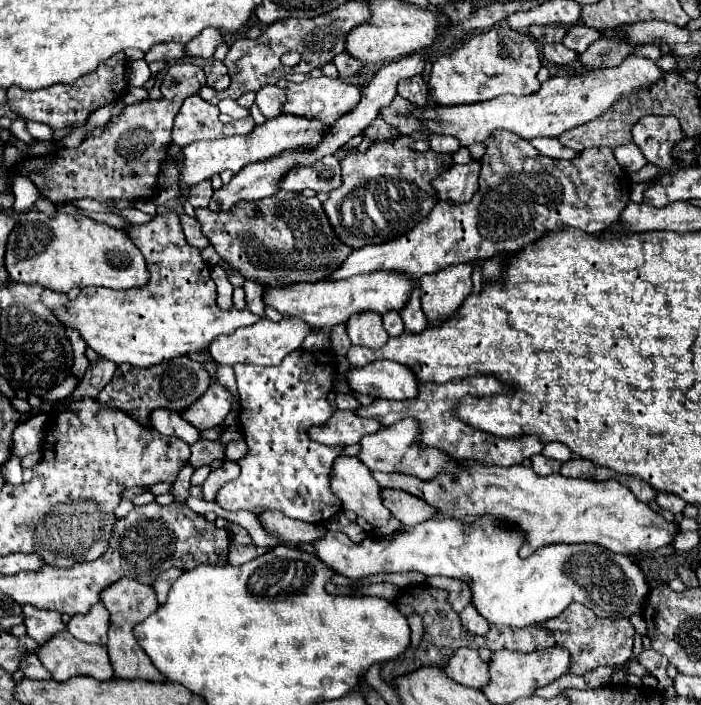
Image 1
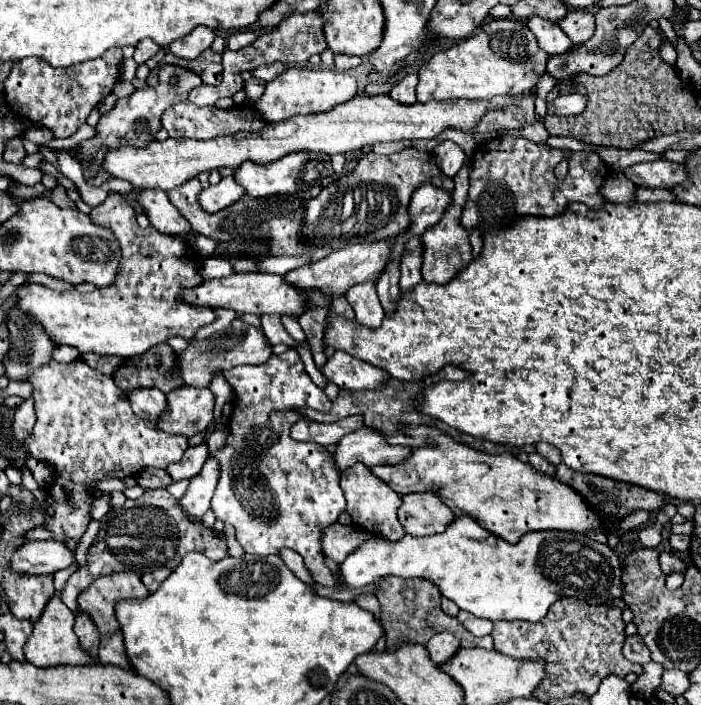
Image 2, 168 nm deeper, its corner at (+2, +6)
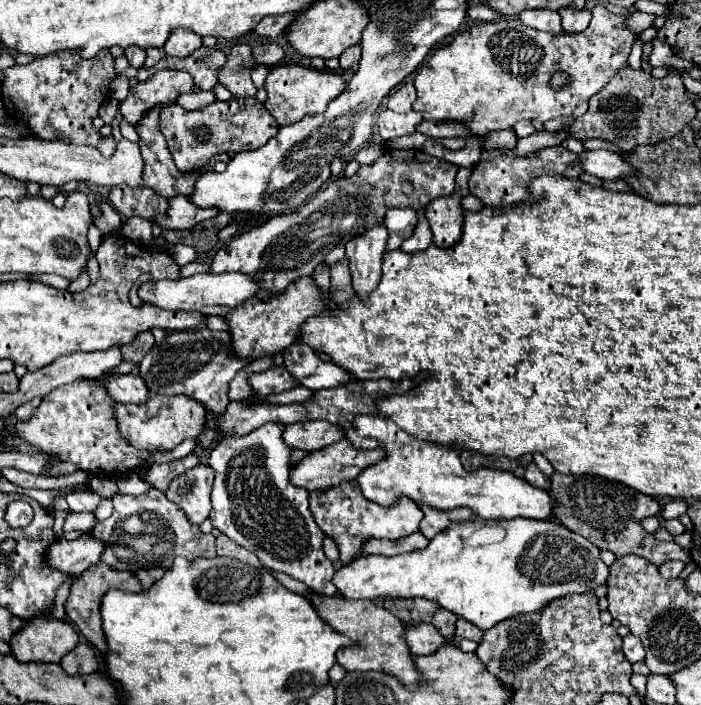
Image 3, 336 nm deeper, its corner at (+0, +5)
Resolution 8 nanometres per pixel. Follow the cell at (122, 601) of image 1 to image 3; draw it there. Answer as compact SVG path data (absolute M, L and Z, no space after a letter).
M98 562L90 568L86 568L72 584L70 588L70 596L66 600L66 614L68 620L80 630L80 634L102 654L106 654L106 642L104 642L104 632L100 628L100 596L106 594L106 590L116 588L116 590L124 590L124 592L140 592L142 586L136 580L136 576L132 572L118 572L112 570L110 566L104 566L104 562Z

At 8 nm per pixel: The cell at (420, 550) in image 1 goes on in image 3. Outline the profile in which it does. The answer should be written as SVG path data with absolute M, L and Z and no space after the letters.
M512 518L512 520L476 520L460 522L450 526L450 530L440 532L430 540L424 550L402 556L360 556L354 562L336 570L332 582L338 592L348 598L426 598L436 602L440 608L456 614L458 618L478 626L480 630L492 628L504 618L542 610L550 600L572 592L592 592L594 588L606 584L608 566L600 560L600 550L592 546L586 538L568 532L564 526L554 524L554 520L532 520L532 518Z

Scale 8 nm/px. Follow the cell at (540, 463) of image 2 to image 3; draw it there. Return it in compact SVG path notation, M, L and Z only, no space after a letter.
M534 462L526 468L524 480L526 480L528 484L536 486L536 488L542 488L542 490L548 490L548 486L550 486L550 478L548 478L548 476L544 476L544 474L538 470L538 466L536 466Z

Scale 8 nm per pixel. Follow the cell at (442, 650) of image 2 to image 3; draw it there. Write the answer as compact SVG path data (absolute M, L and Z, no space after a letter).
M426 622L404 624L404 638L406 638L410 652L422 654L422 656L432 654L442 644L446 644L444 638L440 638L440 634L436 634L436 628L432 624L426 624Z

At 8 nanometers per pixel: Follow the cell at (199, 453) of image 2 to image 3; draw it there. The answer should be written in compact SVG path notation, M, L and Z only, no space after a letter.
M194 454L186 456L186 458L180 458L180 460L172 460L172 462L166 462L166 464L156 464L156 466L150 466L146 476L144 476L144 482L150 484L152 488L164 492L164 486L168 486L168 482L176 476L176 474L182 474L184 470L190 470L192 466L198 464L198 458Z

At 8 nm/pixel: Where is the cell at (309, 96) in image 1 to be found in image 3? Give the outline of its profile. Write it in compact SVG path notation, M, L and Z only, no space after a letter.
M276 64L270 68L266 82L264 82L264 90L268 94L264 108L276 118L280 126L284 126L284 124L300 120L304 114L324 112L328 102L334 100L338 94L342 94L344 88L346 84L338 74L312 70L312 68L304 68L298 64Z

